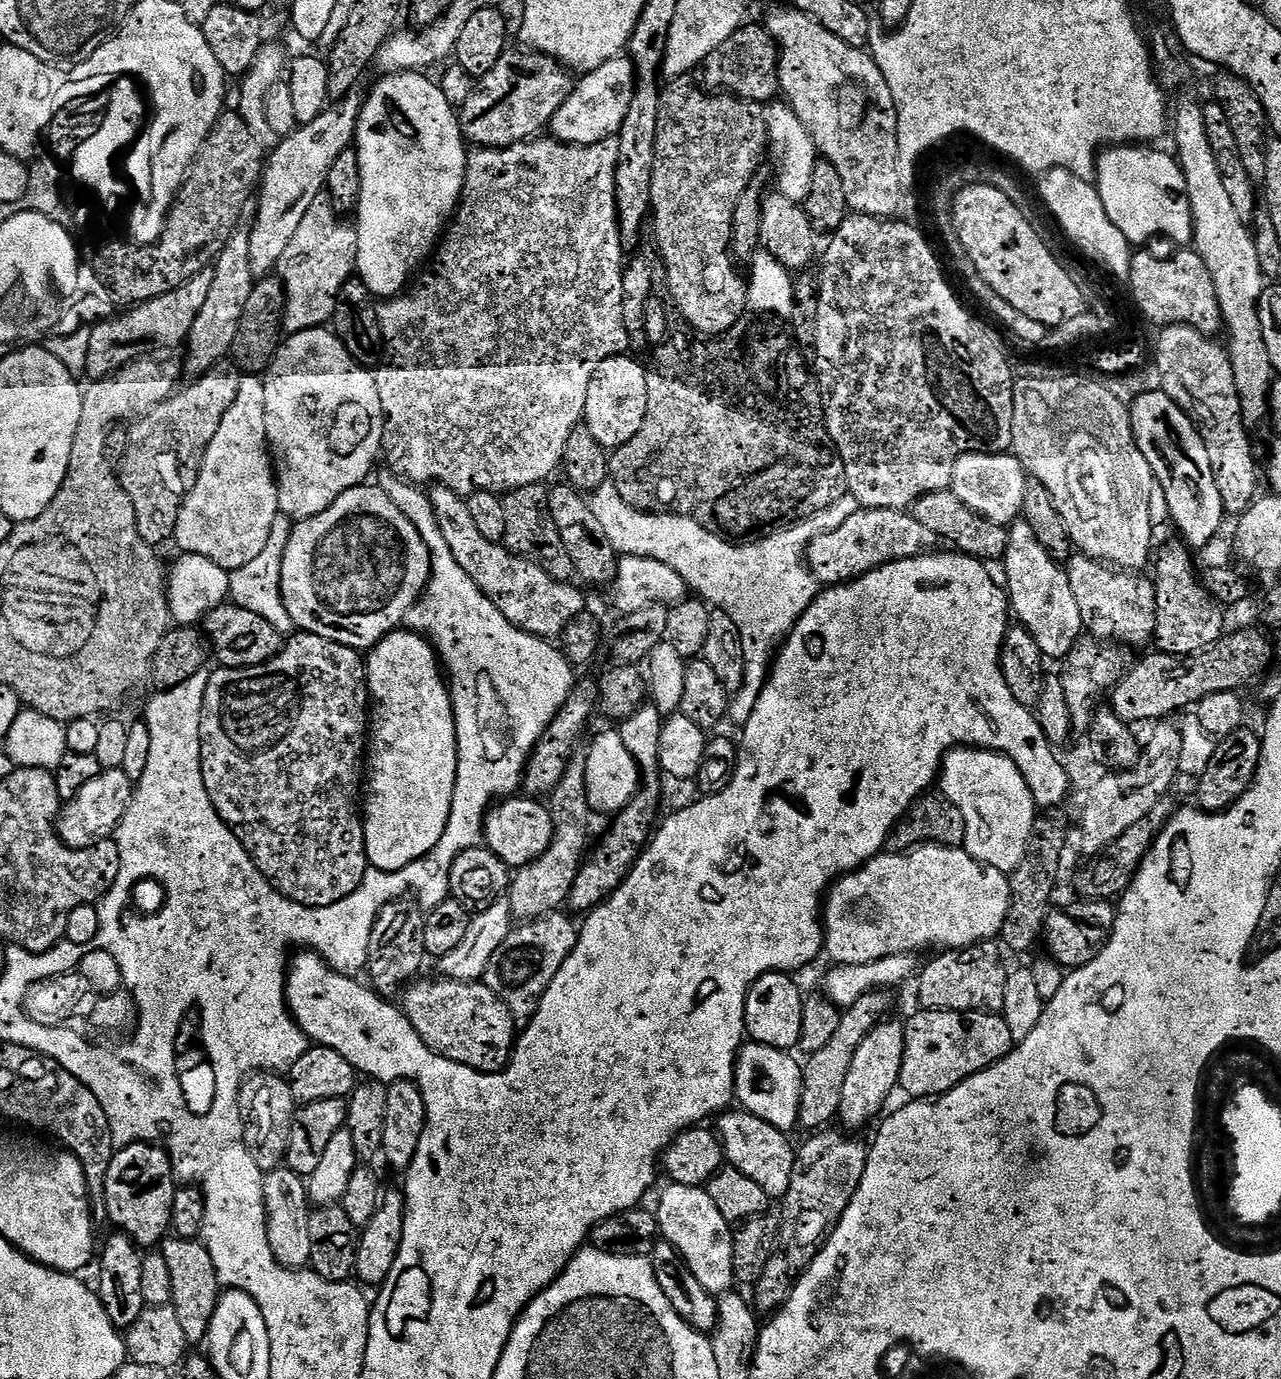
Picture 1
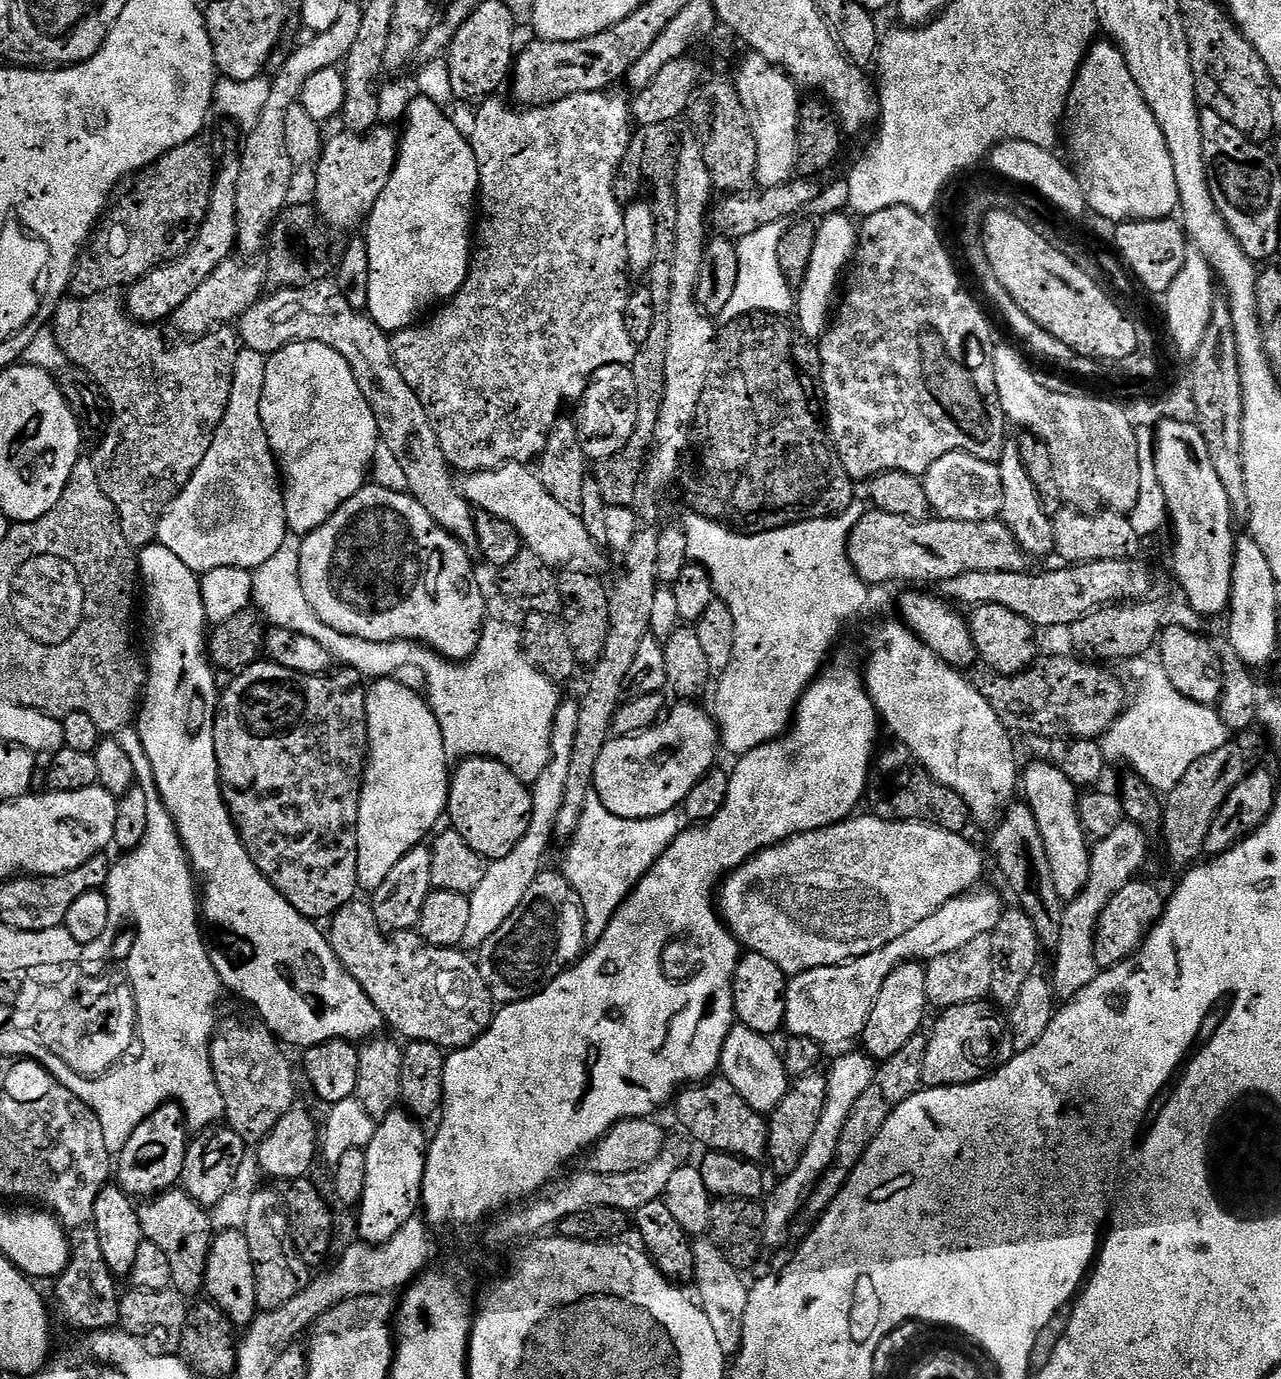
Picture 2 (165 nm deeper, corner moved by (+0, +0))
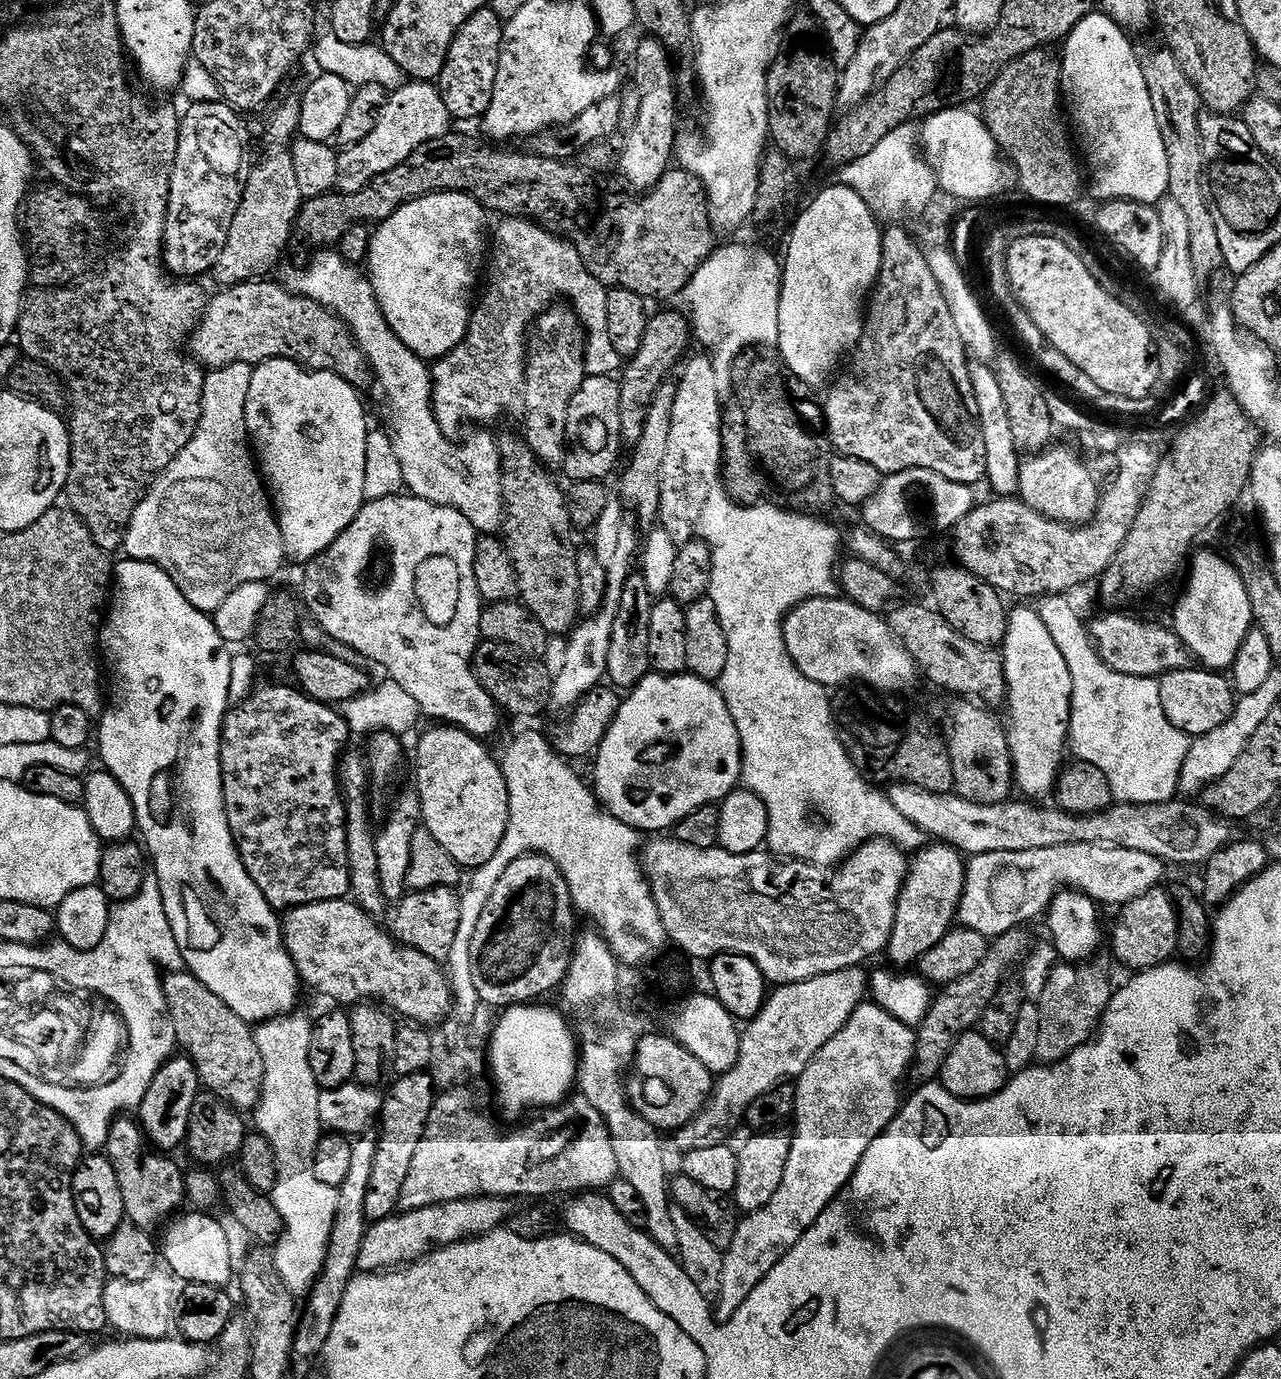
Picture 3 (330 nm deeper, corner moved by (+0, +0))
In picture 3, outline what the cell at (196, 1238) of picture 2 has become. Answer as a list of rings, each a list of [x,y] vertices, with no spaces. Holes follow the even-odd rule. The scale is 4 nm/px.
[[[117,1118],[113,1120],[106,1145],[106,1155],[114,1166],[114,1174],[118,1174],[118,1182],[122,1190],[122,1202],[127,1219],[143,1229],[151,1229],[164,1218],[175,1215],[175,1210],[187,1201],[185,1171],[171,1160],[171,1155],[154,1150],[140,1121],[136,1118]]]

